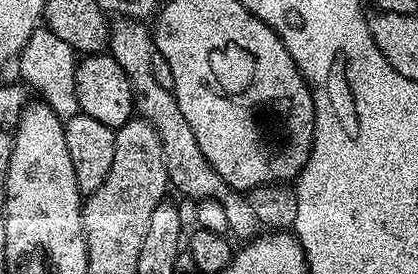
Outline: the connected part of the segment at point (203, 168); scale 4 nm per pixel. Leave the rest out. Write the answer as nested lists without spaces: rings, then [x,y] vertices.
[[[122,19],[112,25],[109,33],[108,55],[123,66],[127,78],[133,87],[133,102],[135,112],[140,119],[148,120],[149,124],[155,126],[159,134],[159,142],[163,146],[163,158],[167,166],[167,174],[172,191],[179,193],[182,197],[189,197],[192,200],[214,200],[223,206],[227,213],[227,226],[229,232],[241,239],[241,242],[248,242],[258,235],[261,223],[255,218],[255,210],[251,210],[248,199],[238,189],[232,188],[219,173],[211,162],[199,150],[199,142],[195,142],[195,133],[187,118],[183,118],[183,110],[179,110],[179,102],[173,96],[170,89],[159,86],[155,77],[151,75],[151,58],[155,54],[153,37],[144,23]]]

